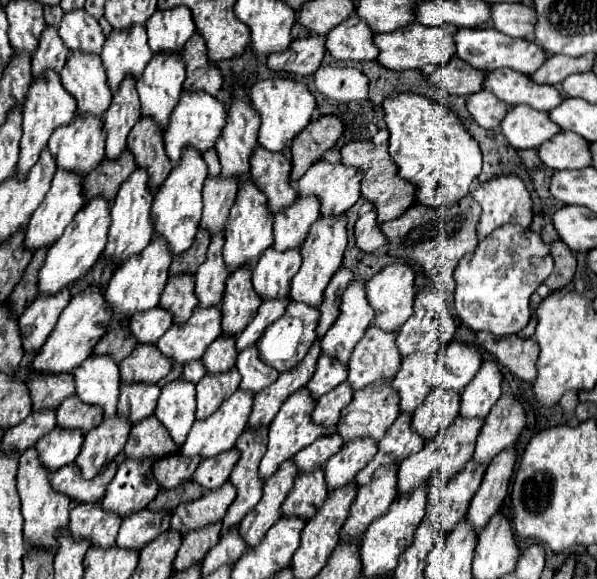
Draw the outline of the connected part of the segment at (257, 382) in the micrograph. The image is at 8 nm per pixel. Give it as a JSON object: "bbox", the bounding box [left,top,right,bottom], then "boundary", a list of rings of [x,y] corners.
{"bbox":[236,344,278,394],"boundary":[[[252,344],[252,348],[244,348],[244,352],[238,354],[236,368],[242,374],[240,388],[252,390],[254,394],[260,392],[262,388],[266,388],[268,384],[272,384],[278,378],[278,372],[274,368],[268,368],[268,364],[264,364],[260,360],[256,344]]]}

